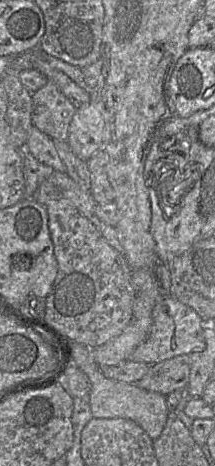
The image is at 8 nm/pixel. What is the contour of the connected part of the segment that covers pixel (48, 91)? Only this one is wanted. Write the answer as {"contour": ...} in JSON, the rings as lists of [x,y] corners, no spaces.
{"contour":[[[49,80],[31,97],[32,125],[53,140],[67,141],[68,128],[77,108]]]}

